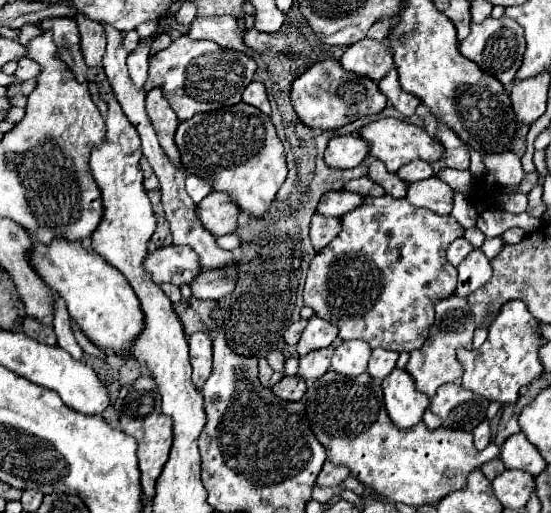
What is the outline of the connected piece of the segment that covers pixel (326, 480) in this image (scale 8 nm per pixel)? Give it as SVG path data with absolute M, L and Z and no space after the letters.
M329 459L323 463L323 469L317 477L319 487L337 487L349 475L347 467L335 467Z

